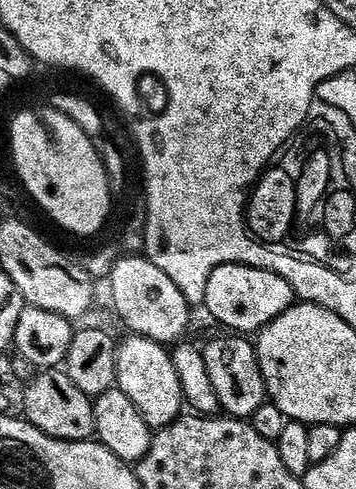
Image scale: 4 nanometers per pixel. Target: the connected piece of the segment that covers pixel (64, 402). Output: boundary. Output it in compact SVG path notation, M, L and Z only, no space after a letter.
M43 369L26 384L23 391L23 411L28 423L41 433L70 443L86 443L96 438L95 404L92 396L81 393L63 369Z

